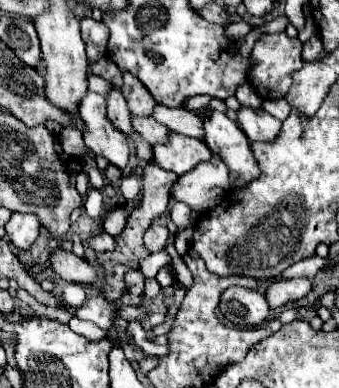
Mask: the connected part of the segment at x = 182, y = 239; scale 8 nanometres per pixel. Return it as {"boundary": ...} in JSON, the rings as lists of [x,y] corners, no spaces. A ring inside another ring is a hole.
{"boundary":[[[190,225],[190,227],[188,227],[188,229],[184,229],[184,231],[176,237],[176,241],[174,241],[176,251],[178,251],[178,255],[180,255],[180,257],[184,257],[184,255],[188,253],[188,237],[192,235],[192,231],[194,231],[194,227]]]}

